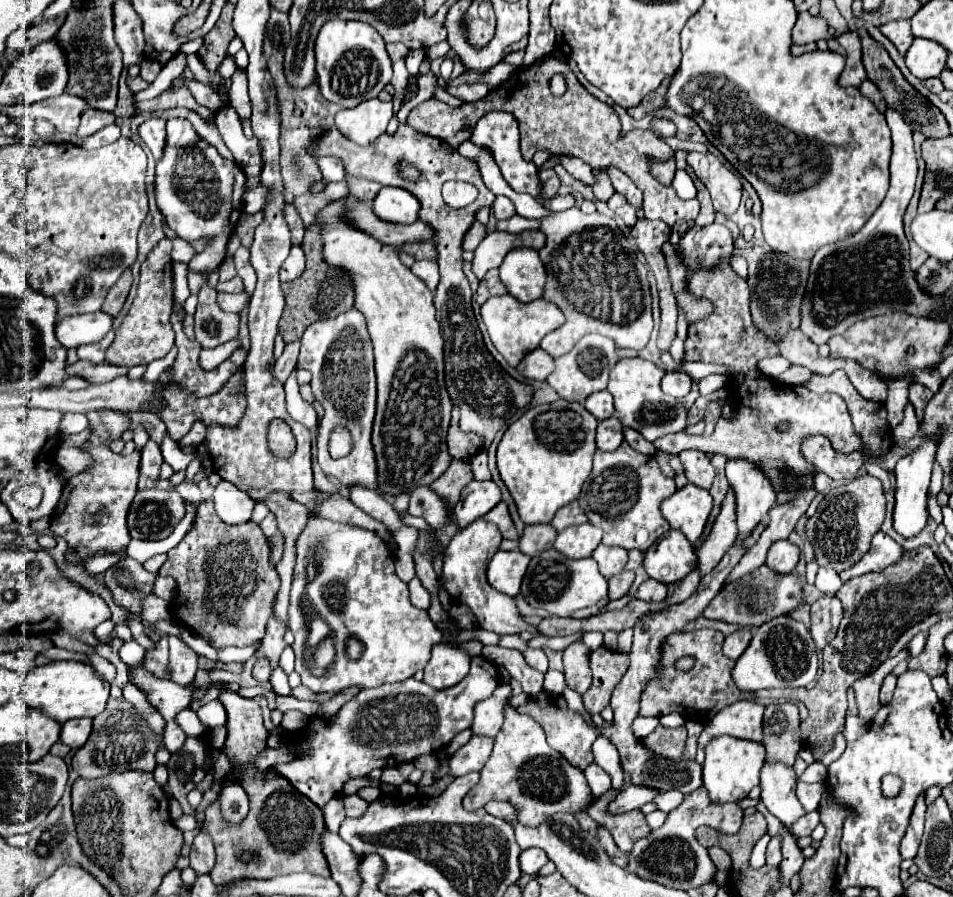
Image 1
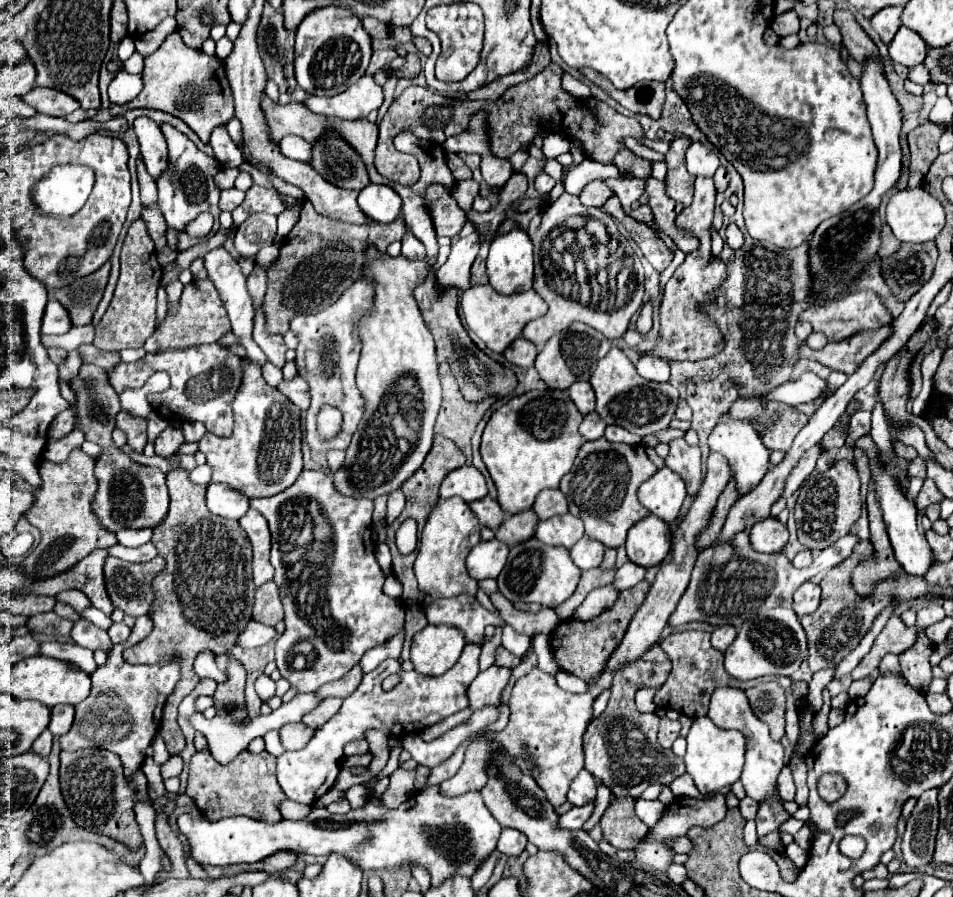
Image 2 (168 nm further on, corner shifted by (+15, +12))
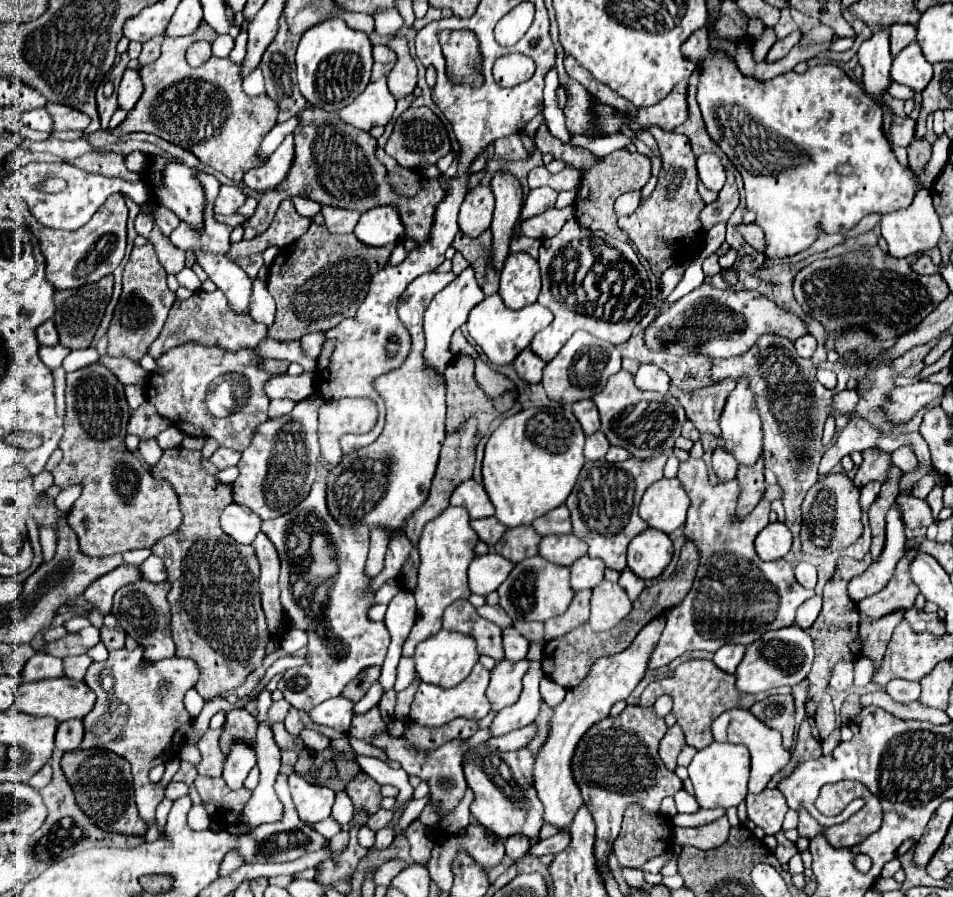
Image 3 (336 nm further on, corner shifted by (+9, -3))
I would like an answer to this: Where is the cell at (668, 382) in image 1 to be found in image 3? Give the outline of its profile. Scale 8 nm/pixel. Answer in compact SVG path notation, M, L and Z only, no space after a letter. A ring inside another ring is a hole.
M640 365L634 379L640 389L648 389L648 391L656 391L656 393L670 391L670 377L666 375L666 371L662 371L656 365Z

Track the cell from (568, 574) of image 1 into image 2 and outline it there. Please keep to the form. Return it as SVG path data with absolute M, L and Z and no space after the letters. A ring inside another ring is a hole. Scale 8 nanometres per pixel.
M536 538L510 548L508 562L496 578L498 590L510 602L538 602L546 608L556 608L572 596L580 578L580 570L572 564L570 552L562 546L548 546Z

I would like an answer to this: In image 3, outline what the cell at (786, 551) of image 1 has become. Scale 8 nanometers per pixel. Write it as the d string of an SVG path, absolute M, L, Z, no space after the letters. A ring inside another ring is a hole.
M780 521L766 525L756 537L756 553L762 561L776 561L790 553L792 533Z

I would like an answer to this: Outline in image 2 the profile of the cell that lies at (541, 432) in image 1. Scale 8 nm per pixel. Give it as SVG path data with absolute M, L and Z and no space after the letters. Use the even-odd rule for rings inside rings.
M532 390L514 396L498 408L482 434L480 454L498 490L498 504L508 514L528 510L544 488L558 488L564 474L570 472L582 436L578 426L582 414L564 390Z

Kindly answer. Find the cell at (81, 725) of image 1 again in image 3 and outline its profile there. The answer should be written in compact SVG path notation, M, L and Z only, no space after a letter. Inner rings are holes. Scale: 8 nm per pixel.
M68 719L68 721L62 721L58 725L58 731L56 731L56 747L60 751L74 751L78 749L80 741L82 741L82 721L80 719Z

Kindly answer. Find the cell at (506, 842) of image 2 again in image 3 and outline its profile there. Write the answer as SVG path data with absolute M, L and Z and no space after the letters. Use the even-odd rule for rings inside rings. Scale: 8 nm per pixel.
M512 835L512 837L508 837L508 839L504 841L504 845L506 845L506 855L508 855L514 863L522 861L524 855L530 851L530 839L524 837L524 835Z

